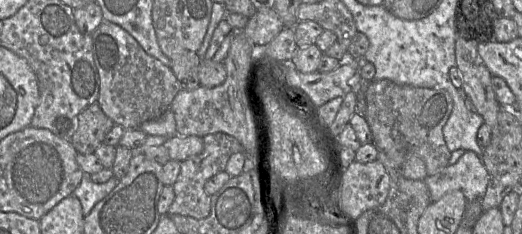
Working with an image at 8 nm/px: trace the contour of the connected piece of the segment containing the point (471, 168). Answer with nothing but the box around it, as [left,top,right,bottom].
[426,151,490,202]

